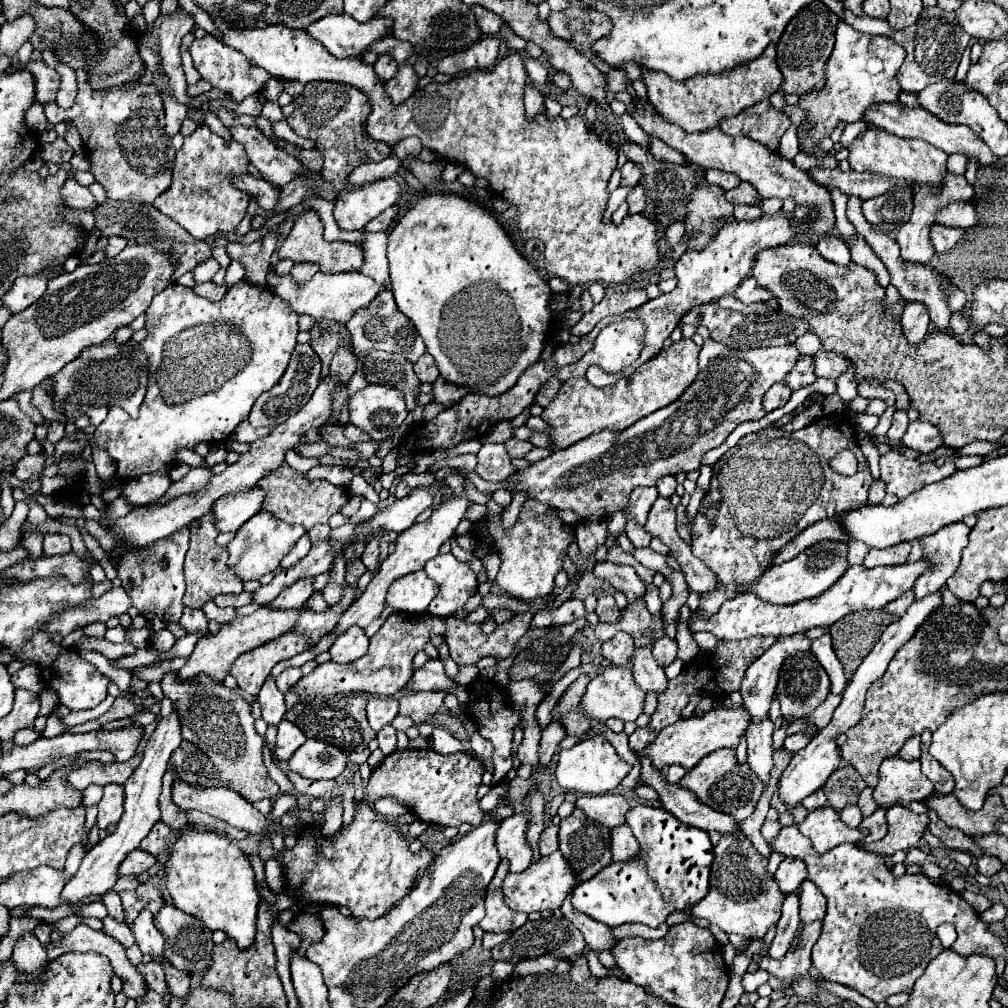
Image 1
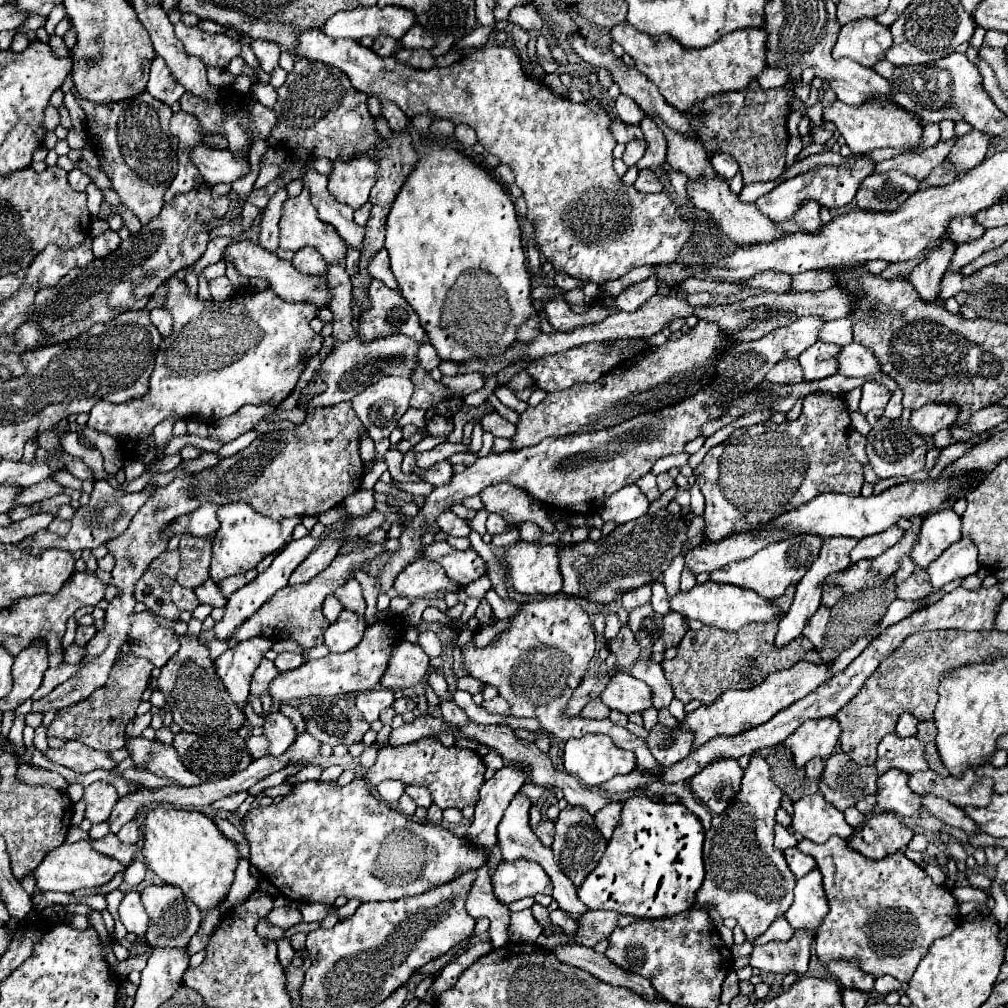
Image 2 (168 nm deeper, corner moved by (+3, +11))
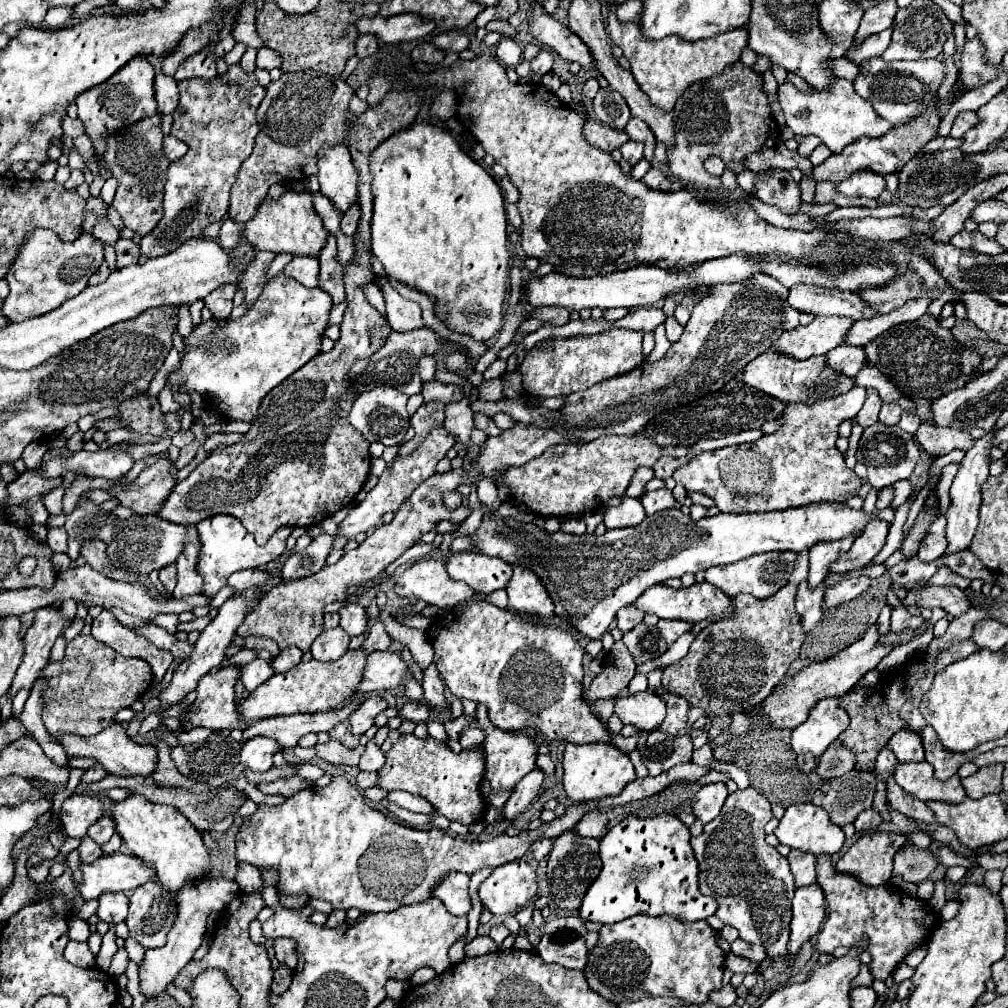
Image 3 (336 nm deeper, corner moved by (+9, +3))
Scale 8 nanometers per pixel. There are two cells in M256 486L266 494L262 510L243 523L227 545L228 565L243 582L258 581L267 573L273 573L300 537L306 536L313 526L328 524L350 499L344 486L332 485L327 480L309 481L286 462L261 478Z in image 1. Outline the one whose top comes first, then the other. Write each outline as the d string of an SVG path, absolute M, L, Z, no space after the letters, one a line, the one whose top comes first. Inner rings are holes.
M286 462L276 471L261 478L256 486L261 487L266 494L262 510L269 511L276 519L286 521L290 525L303 526L307 531L318 524L328 524L329 519L335 516L350 499L344 486L332 485L327 480L309 481L304 474L298 473Z
M260 510L257 515L243 523L235 532L235 538L229 541L228 565L241 581L258 581L267 573L273 573L281 565L283 558L295 547L299 538L307 534L308 531L303 526L290 525L286 521L276 519L269 511Z

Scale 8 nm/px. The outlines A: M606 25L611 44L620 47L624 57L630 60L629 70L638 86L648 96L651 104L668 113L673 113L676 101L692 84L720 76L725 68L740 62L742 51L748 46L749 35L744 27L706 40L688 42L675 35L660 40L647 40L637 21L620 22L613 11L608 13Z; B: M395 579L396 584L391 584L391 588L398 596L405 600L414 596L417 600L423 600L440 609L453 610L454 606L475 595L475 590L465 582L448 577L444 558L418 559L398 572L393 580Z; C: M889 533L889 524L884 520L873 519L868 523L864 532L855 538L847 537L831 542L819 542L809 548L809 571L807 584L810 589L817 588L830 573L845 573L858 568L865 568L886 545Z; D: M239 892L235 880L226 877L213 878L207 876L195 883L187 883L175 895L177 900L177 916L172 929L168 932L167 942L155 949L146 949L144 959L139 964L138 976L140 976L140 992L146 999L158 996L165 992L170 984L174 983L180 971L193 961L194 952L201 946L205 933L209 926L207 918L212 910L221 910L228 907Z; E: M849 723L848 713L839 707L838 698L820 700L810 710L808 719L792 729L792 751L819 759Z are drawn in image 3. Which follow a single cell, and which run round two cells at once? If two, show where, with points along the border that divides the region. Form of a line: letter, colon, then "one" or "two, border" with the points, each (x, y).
A: one
B: one
C: two, border (854, 538), (849, 548), (829, 567), (828, 570), (830, 572)
D: one
E: one

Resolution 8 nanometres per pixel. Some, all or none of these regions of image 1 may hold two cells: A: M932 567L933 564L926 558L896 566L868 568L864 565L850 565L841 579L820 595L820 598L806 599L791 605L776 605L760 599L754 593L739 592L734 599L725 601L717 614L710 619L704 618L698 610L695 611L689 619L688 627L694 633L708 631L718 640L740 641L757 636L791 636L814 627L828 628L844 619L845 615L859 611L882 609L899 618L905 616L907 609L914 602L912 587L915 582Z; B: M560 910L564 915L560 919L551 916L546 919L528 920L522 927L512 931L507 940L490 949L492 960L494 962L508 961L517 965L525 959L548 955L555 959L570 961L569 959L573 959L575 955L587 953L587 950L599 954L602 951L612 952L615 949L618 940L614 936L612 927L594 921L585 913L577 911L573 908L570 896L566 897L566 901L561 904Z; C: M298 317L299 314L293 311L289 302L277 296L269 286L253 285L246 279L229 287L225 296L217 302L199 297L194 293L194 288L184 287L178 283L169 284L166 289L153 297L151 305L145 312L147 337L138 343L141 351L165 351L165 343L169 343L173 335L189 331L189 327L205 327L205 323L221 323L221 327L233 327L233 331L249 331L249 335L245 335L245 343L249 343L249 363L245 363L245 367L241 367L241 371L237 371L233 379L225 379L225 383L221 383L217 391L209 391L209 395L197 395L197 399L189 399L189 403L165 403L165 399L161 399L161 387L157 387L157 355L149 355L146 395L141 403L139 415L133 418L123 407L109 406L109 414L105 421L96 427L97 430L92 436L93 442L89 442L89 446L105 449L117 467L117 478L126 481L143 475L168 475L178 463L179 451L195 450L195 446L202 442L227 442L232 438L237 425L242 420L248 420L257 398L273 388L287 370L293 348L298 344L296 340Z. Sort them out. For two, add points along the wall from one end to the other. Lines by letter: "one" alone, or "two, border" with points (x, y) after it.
A: two, border (911, 590), (906, 590), (899, 597), (889, 601), (881, 608)
B: two, border (563, 916), (580, 932), (587, 949)
C: one

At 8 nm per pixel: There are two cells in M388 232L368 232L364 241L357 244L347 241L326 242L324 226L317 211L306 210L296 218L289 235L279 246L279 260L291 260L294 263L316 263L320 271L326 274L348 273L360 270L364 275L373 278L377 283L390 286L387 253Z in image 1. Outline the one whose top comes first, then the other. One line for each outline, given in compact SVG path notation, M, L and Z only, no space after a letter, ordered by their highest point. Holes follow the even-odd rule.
M307 209L296 218L289 235L279 246L278 255L279 260L291 260L294 263L316 263L320 267L320 271L326 274L357 271L365 262L365 252L362 245L341 240L326 242L323 221L319 213L313 209Z
M368 232L360 243L365 252L365 262L361 273L373 278L377 283L390 286L389 265L387 253L388 232Z

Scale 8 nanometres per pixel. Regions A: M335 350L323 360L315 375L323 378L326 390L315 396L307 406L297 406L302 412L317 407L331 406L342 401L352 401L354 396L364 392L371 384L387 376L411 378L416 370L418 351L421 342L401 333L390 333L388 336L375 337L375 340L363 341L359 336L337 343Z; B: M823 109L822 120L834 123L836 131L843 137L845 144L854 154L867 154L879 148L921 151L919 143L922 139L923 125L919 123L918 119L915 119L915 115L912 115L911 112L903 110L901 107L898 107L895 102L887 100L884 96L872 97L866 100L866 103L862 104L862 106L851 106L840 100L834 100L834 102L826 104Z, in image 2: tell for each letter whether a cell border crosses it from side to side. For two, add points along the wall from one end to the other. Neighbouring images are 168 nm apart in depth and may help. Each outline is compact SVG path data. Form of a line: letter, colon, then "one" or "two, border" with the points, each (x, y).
A: one
B: one

